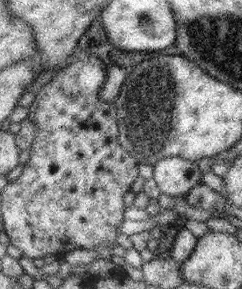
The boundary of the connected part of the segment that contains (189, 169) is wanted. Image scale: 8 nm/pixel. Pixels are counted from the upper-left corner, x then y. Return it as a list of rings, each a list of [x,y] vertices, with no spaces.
[[[182,157],[160,159],[154,164],[153,178],[162,194],[186,196],[194,186],[201,183],[198,162]]]

